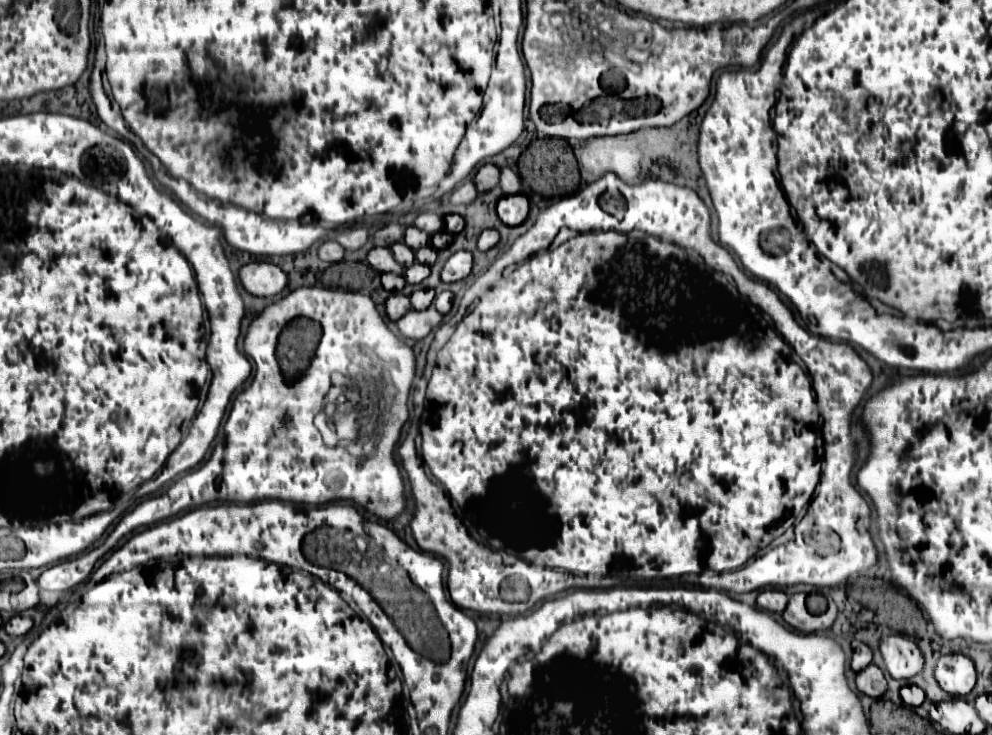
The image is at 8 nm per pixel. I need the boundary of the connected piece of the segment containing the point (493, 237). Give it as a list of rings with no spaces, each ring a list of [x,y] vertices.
[[[484,230],[484,232],[480,234],[480,238],[478,238],[478,248],[480,248],[480,250],[490,250],[492,246],[498,244],[498,240],[500,240],[498,230]]]

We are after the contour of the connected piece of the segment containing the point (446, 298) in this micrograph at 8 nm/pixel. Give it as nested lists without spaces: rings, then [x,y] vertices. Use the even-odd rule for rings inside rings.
[[[440,292],[436,298],[434,298],[434,306],[438,312],[446,314],[450,310],[450,304],[452,304],[452,294],[450,292]]]

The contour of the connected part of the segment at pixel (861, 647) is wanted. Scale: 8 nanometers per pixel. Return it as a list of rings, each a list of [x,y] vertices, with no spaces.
[[[854,640],[852,648],[854,648],[852,670],[858,672],[858,670],[864,670],[866,666],[870,666],[870,662],[872,662],[872,650],[864,642],[860,642],[860,640]]]

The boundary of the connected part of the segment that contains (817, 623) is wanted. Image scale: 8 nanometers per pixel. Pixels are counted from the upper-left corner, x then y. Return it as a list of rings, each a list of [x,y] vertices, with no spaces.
[[[804,593],[794,594],[784,610],[784,620],[800,630],[800,632],[818,632],[818,630],[828,630],[838,614],[836,610],[836,604],[830,600],[830,606],[826,612],[822,612],[820,616],[814,616],[806,610],[806,599],[807,595]]]

